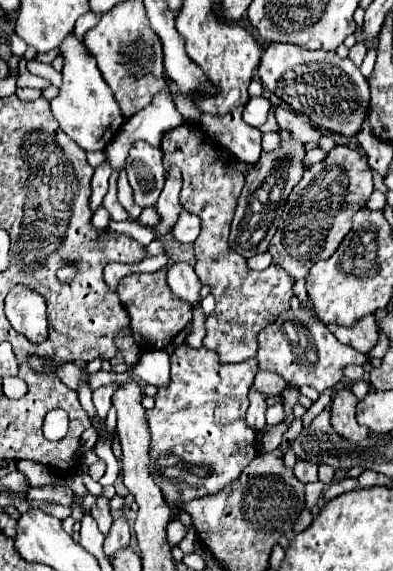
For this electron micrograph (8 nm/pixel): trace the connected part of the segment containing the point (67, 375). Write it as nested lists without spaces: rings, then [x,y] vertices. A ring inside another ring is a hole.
[[[69,362],[69,364],[57,364],[57,376],[59,376],[59,380],[61,380],[65,386],[77,390],[79,380],[81,380],[81,378],[87,378],[87,372],[83,372],[77,364]]]

